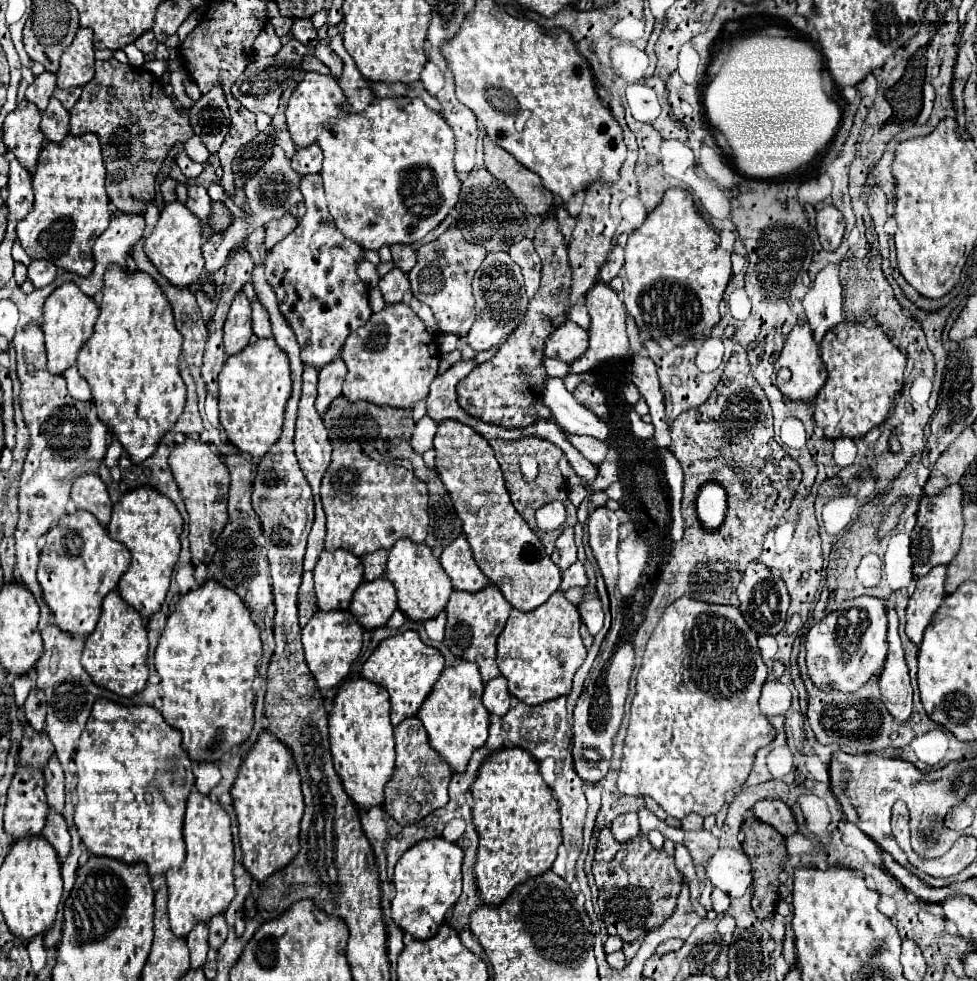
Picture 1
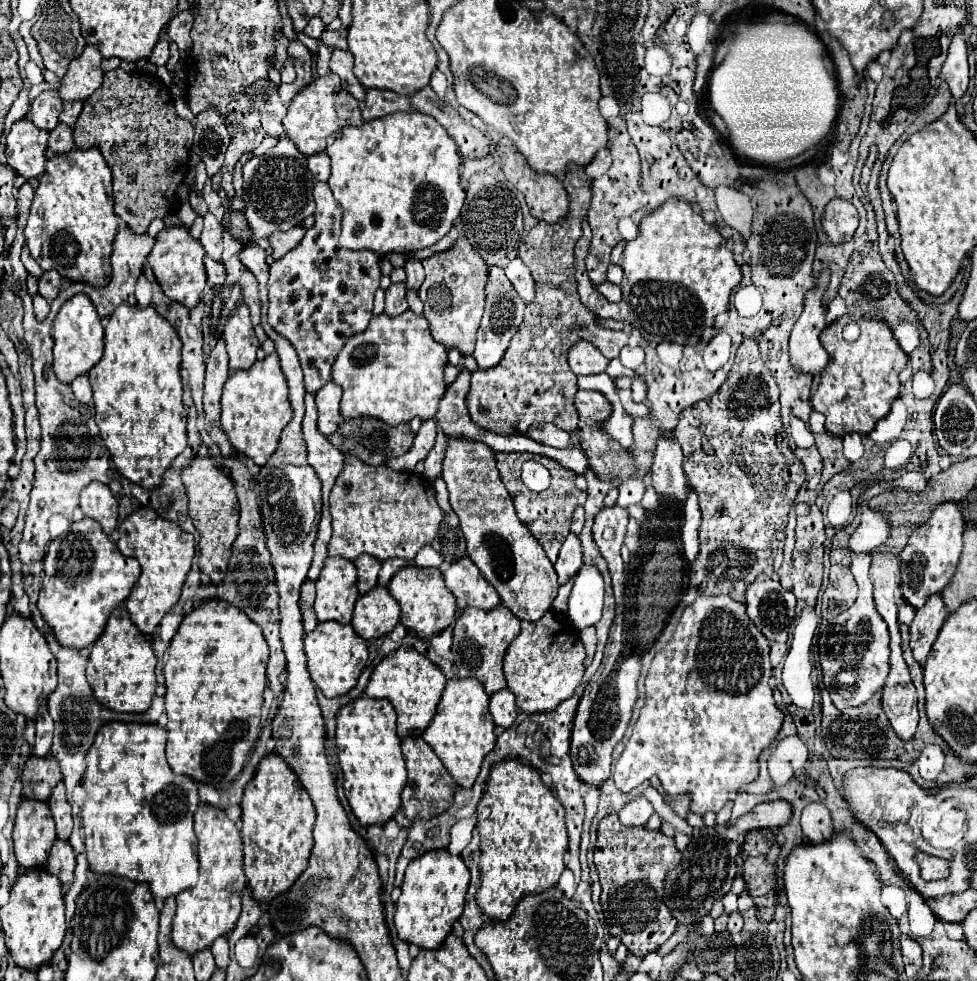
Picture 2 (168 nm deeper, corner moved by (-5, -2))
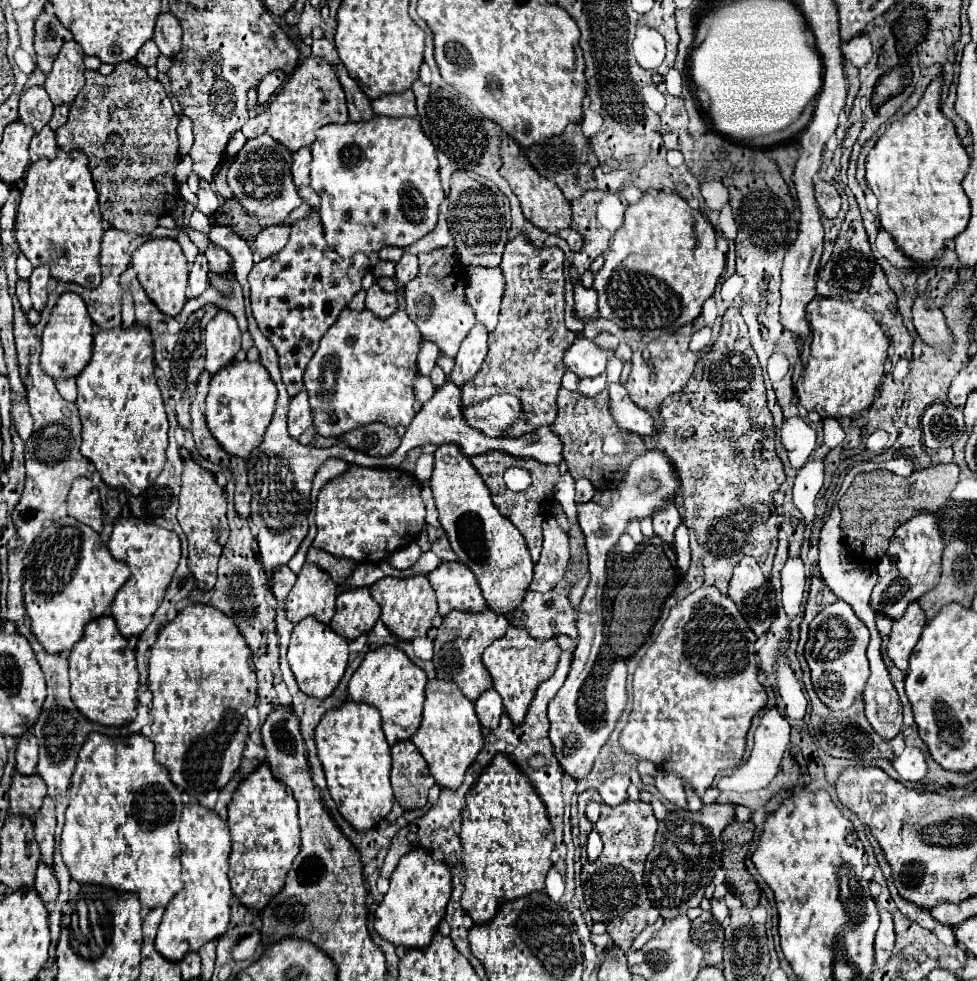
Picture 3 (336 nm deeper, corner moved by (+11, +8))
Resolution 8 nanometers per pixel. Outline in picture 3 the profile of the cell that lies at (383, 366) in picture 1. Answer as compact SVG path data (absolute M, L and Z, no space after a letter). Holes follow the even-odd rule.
M346 308L320 340L320 346L304 374L304 386L310 394L316 432L322 436L340 436L348 430L354 430L356 426L364 426L370 422L382 422L392 428L396 428L398 424L408 426L416 414L414 380L418 378L416 356L420 344L422 334L404 310L396 310L388 318L378 318L370 310L354 312Z

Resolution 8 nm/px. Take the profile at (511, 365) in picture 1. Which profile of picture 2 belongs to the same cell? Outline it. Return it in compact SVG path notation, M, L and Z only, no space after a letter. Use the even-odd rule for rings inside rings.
M570 164L566 174L564 174L564 188L570 196L570 214L564 216L558 224L546 224L546 222L538 222L530 234L522 240L520 248L518 248L518 256L524 260L524 264L530 268L534 282L536 282L536 298L532 304L526 306L524 310L524 320L518 326L516 334L510 340L510 346L502 358L502 362L490 370L476 370L472 374L472 384L470 384L470 392L466 398L466 406L470 410L472 422L476 422L480 428L496 432L496 434L520 434L524 432L528 426L532 424L540 424L540 422L552 422L558 428L566 430L566 432L574 432L576 424L578 424L578 410L574 406L574 396L578 392L578 382L576 382L576 374L572 374L572 370L568 368L568 350L572 348L572 344L580 342L580 340L588 340L590 344L594 344L608 360L618 358L620 350L628 344L628 332L620 330L606 330L600 328L596 324L596 318L592 312L586 310L586 306L580 300L578 294L578 282L574 278L574 244L576 240L582 236L580 224L584 220L584 216L588 214L590 208L590 198L592 198L592 188L590 188L590 180L584 172L584 168L576 168L576 164Z

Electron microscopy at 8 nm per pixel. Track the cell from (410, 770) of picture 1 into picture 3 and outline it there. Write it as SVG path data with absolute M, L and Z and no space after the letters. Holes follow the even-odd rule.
M396 742L392 746L392 790L396 802L404 810L422 808L428 802L428 790L434 786L420 750L410 742Z

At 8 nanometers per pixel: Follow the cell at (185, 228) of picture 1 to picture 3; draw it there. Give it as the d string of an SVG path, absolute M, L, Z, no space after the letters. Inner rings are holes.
M154 238L144 242L132 254L132 268L138 274L138 282L146 290L148 298L168 316L176 316L186 298L186 284L188 284L188 260L180 248L180 244L172 238Z

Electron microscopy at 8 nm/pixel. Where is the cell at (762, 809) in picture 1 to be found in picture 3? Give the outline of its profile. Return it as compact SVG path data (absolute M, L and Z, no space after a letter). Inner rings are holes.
M706 804L698 812L672 810L658 824L656 834L656 854L652 854L652 864L644 864L644 886L648 890L648 900L662 918L676 918L688 908L700 906L706 886L712 882L716 870L722 866L722 830L734 820L734 804Z

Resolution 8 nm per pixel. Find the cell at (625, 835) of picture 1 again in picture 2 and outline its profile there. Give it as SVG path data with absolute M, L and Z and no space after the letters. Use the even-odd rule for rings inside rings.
M638 796L634 800L630 800L620 812L620 822L624 822L626 826L644 826L648 822L648 818L652 816L654 808L652 804L644 798L644 796Z

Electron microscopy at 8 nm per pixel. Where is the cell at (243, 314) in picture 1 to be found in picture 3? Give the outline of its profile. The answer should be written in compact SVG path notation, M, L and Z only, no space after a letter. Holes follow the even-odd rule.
M220 310L206 326L206 370L216 374L240 350L240 328L228 310Z

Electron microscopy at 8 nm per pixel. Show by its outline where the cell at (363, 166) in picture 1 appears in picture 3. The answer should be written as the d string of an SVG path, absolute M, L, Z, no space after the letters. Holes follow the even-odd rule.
M374 116L366 122L326 124L318 130L312 148L310 186L322 198L324 236L332 250L350 258L356 252L378 252L384 246L410 246L438 222L438 208L444 200L444 190L438 178L436 148L422 132L418 118Z

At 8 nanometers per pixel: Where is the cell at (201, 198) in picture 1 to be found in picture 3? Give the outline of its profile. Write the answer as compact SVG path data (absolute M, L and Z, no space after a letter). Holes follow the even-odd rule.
M208 242L208 248L204 250L204 256L208 258L208 264L210 264L212 272L216 272L216 274L222 274L222 272L232 268L230 254L224 248L220 248L220 246L212 244L212 242Z

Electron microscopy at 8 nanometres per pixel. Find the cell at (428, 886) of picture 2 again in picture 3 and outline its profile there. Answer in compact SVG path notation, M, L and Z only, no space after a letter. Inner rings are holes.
M412 848L390 876L390 890L384 894L376 910L374 928L392 944L406 948L424 948L436 934L438 922L446 914L446 904L452 892L450 866L442 860L434 860L432 852L424 848Z

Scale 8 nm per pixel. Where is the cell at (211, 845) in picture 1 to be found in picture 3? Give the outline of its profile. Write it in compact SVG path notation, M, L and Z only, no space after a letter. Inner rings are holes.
M186 804L182 810L178 836L184 888L166 906L156 934L156 950L174 962L178 962L188 952L198 952L212 938L222 936L230 922L232 904L232 890L228 882L230 834L226 820L202 804Z

